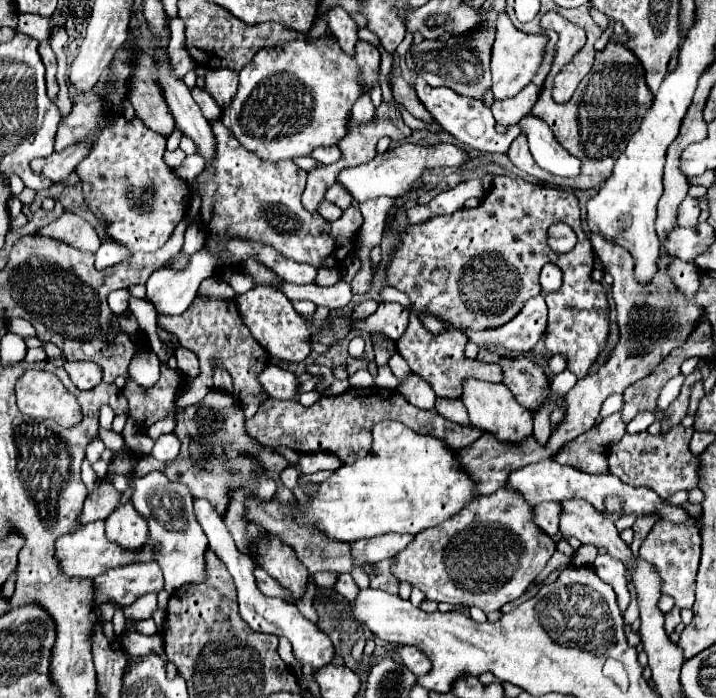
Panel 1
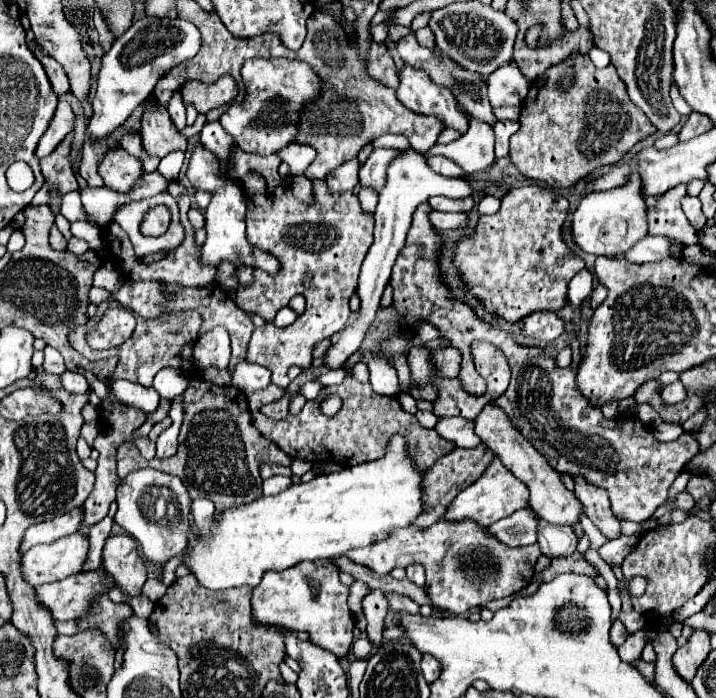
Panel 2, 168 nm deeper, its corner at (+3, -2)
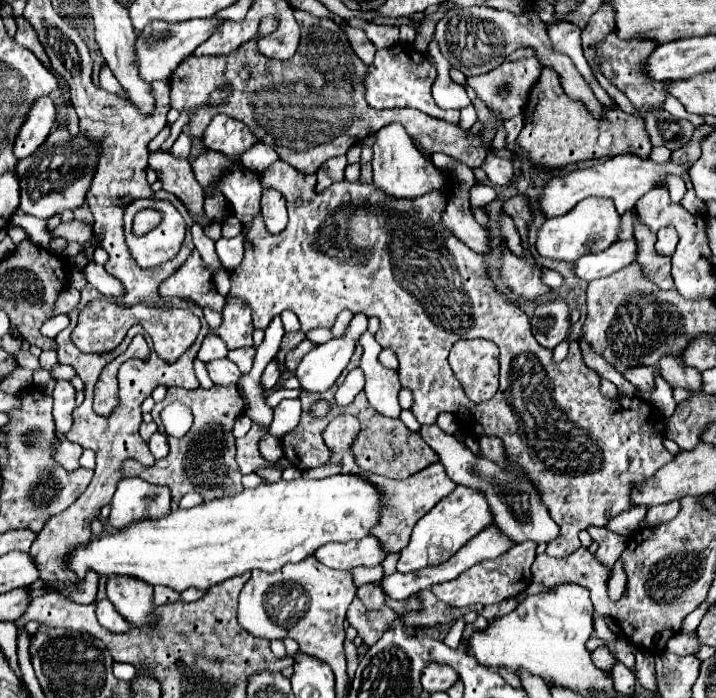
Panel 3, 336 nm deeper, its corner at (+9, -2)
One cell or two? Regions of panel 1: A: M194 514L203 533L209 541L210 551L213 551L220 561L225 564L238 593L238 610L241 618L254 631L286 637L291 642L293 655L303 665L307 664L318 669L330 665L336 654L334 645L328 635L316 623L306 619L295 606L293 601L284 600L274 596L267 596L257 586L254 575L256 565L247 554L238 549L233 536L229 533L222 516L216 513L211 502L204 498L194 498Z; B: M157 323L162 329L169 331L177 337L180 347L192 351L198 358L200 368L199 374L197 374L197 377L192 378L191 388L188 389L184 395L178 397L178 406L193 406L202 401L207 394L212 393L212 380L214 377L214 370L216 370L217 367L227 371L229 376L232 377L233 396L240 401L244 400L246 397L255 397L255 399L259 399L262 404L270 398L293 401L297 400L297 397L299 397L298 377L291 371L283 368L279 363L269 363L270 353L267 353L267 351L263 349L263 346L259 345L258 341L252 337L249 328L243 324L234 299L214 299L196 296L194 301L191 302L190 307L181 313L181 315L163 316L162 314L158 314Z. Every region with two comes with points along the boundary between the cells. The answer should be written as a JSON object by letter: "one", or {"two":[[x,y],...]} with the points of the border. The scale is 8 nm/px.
{"A":"one","B":{"two":[[268,362],[258,375],[257,380],[270,397]]}}

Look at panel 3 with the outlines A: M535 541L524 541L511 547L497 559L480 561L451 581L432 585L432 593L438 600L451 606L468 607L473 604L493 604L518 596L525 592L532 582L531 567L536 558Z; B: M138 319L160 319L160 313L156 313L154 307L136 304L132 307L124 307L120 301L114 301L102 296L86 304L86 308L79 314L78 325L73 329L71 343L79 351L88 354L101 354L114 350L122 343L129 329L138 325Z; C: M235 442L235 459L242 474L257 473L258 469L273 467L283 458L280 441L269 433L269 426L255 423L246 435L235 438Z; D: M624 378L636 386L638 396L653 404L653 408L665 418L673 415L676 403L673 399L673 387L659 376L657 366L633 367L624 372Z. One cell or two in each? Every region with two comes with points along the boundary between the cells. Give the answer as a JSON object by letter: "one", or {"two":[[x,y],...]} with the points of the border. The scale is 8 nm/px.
{"A":"one","B":"one","C":{"two":[[268,432],[258,443],[259,453],[274,464]]},"D":{"two":[[658,376],[654,378],[654,389],[650,393],[651,401]]}}

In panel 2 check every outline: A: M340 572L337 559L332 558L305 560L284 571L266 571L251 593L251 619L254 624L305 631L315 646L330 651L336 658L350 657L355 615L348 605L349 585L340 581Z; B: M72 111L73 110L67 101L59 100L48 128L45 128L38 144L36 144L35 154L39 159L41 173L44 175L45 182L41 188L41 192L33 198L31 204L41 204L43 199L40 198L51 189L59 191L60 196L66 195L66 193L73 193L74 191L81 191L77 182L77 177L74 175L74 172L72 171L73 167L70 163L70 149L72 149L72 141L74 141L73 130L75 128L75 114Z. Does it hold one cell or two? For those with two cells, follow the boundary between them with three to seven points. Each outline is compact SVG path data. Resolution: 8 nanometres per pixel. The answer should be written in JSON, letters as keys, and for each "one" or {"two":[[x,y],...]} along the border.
{"A":"one","B":{"two":[[72,130],[49,153],[39,160]]}}

